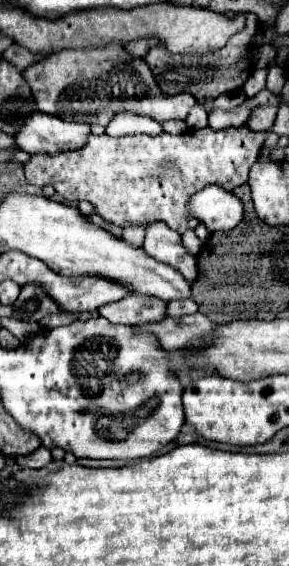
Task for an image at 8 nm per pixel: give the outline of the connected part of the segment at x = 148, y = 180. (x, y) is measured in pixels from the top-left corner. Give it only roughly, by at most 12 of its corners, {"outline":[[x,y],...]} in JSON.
{"outline":[[266,133],[90,135],[26,179],[118,227],[198,221],[188,197],[246,183]]}

